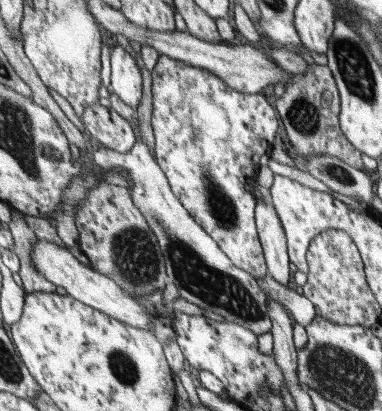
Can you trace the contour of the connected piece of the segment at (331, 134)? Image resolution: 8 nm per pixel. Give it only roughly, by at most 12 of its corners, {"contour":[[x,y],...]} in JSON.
{"contour":[[310,64],[276,99],[298,155],[354,169],[361,153],[341,132],[327,65]]}

